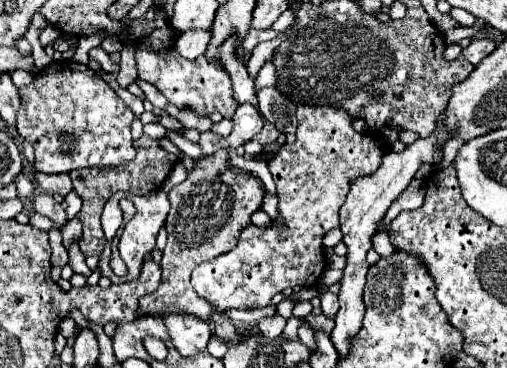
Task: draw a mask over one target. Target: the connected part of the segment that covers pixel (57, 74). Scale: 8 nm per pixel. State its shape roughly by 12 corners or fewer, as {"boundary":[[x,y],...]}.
{"boundary":[[56,60],[20,88],[34,168],[132,162],[134,112],[94,70]]}

